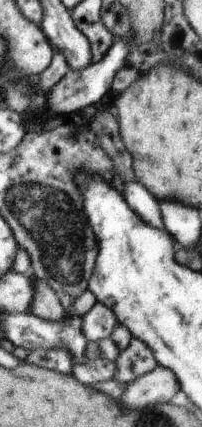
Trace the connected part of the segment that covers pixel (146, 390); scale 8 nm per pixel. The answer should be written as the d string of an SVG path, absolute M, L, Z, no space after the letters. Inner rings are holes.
M154 367L149 373L136 377L125 385L118 397L124 407L130 411L170 401L170 397L178 391L174 375L164 367Z

